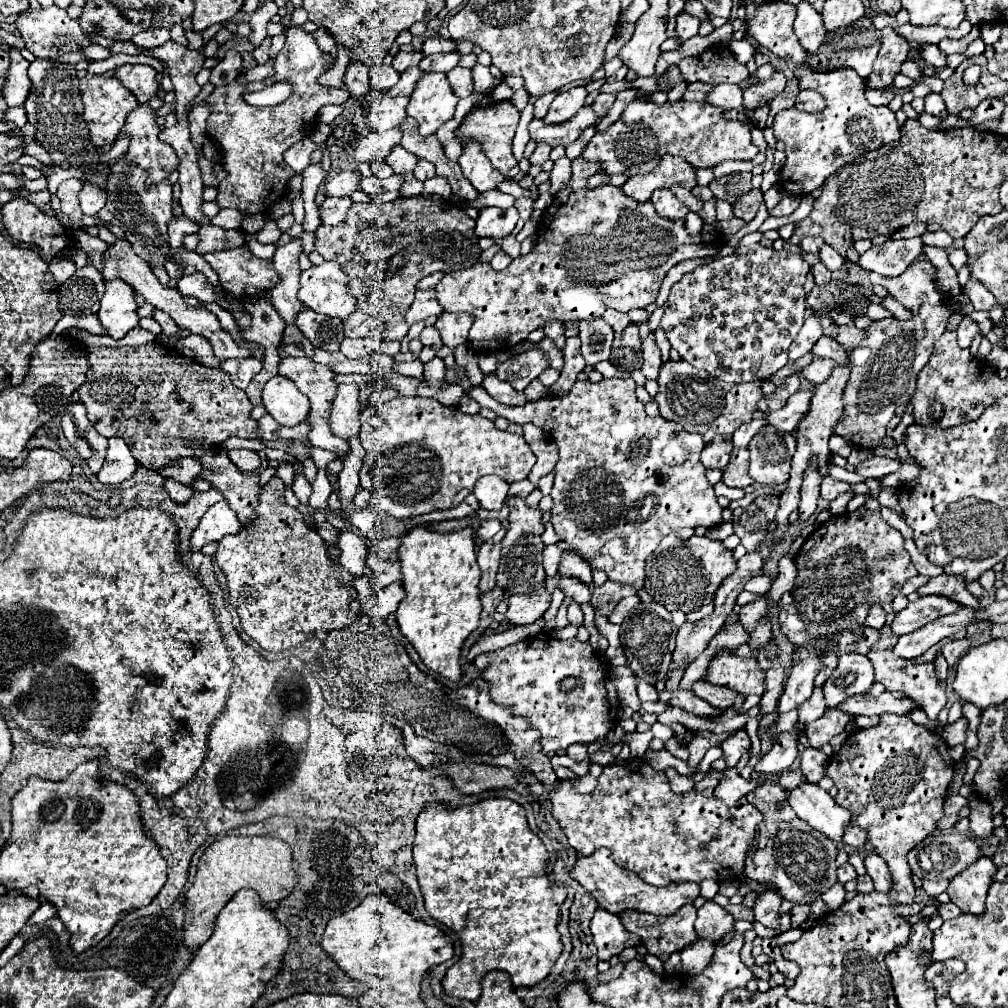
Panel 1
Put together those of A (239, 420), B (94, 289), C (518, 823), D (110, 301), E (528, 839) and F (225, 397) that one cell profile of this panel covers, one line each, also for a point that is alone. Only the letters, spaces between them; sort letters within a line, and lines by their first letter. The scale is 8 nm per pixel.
A F
B
C E
D

